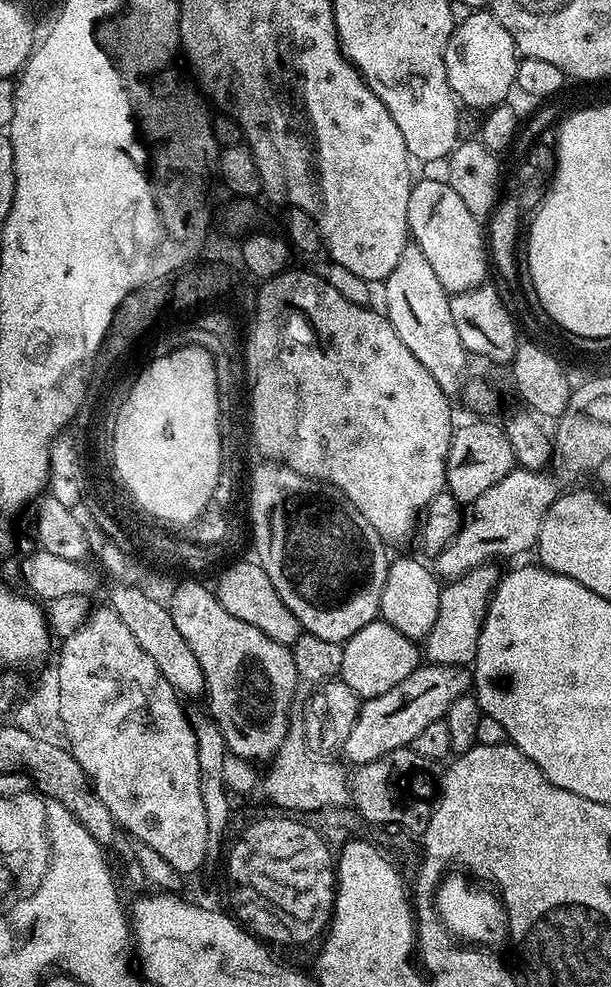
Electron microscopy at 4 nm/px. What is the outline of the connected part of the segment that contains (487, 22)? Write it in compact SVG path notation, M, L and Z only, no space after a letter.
M474 10L465 21L453 27L452 37L448 39L448 45L444 51L444 61L446 78L450 82L452 93L465 109L468 107L491 110L496 105L505 103L509 99L508 95L513 95L518 63L516 43L510 38L506 26L502 26L502 22L498 22L498 18L492 15L491 11Z

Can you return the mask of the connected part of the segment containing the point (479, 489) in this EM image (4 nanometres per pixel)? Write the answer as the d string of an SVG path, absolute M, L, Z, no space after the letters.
M488 418L473 421L473 424L464 424L461 428L459 425L453 431L446 462L446 490L454 494L461 506L471 506L479 496L486 494L486 490L490 490L490 486L494 486L494 482L502 482L502 478L517 467L516 455L503 427L499 423L491 424L493 421Z

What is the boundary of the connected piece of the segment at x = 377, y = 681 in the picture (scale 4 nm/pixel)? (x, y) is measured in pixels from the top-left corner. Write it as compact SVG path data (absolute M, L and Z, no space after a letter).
M379 618L362 626L362 630L344 641L342 647L344 653L339 679L361 698L386 694L386 690L398 686L402 678L410 678L413 670L422 663L422 652L417 641L406 638L406 634L394 630L394 626Z

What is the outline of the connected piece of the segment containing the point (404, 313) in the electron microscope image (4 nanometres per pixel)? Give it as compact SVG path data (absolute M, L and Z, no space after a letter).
M409 243L408 248L402 250L402 258L398 258L398 266L390 270L390 274L382 281L382 288L384 288L382 308L388 321L394 326L395 332L398 333L398 338L402 338L402 342L406 342L407 348L410 349L410 354L414 354L414 358L418 358L418 362L422 362L422 366L430 370L434 382L442 386L444 393L449 398L455 397L455 392L457 395L466 383L464 371L468 368L470 353L462 346L462 338L458 338L458 329L454 327L454 318L450 314L448 301L450 293L442 286L442 282L438 282L438 277L430 267L426 254L422 254L416 243Z

